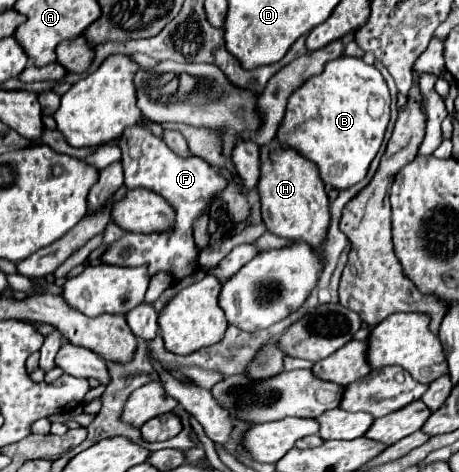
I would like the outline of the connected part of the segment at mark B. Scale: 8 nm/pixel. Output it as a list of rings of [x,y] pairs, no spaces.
[[[340,57],[328,61],[324,71],[308,79],[300,89],[296,89],[286,105],[284,119],[280,121],[276,139],[282,149],[294,149],[318,167],[320,179],[332,189],[348,189],[362,181],[372,159],[376,157],[382,137],[390,119],[390,95],[384,77],[372,65],[366,65],[356,57]]]

